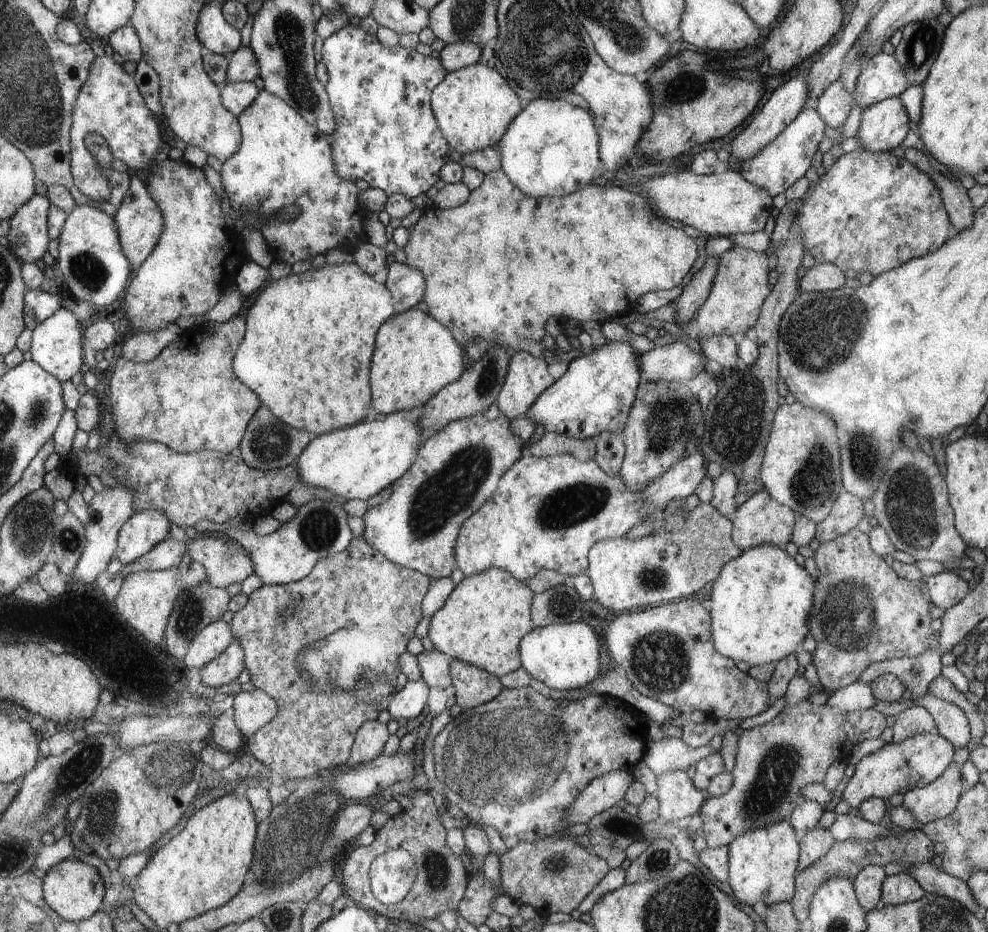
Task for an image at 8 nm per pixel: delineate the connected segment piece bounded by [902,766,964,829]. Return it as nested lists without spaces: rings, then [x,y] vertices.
[[[950,766],[936,781],[905,792],[902,806],[916,818],[918,829],[952,814],[962,795],[962,786],[964,780],[960,767]]]

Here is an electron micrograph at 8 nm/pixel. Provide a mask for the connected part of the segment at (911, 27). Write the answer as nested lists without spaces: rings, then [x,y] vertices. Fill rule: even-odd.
[[[937,18],[910,22],[902,29],[902,39],[896,48],[896,60],[908,78],[908,86],[924,84],[941,48],[945,26]]]

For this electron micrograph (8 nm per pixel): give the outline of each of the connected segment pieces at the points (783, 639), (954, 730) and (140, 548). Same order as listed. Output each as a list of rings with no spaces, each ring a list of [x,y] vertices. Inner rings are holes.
[[[755,546],[726,562],[710,592],[717,650],[736,663],[742,660],[751,666],[777,663],[789,657],[808,634],[814,608],[812,584],[810,574],[782,547]]]
[[[926,694],[918,702],[930,712],[936,723],[936,732],[945,736],[959,749],[967,747],[971,728],[966,715],[956,704],[950,704],[934,695]]]
[[[142,510],[134,513],[122,526],[118,541],[118,560],[123,566],[138,560],[150,552],[154,546],[160,544],[160,540],[166,538],[170,528],[168,515],[162,510]]]

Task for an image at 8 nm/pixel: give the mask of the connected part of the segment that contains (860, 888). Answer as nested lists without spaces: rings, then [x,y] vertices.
[[[868,865],[856,878],[852,879],[856,887],[857,898],[866,912],[879,907],[886,880],[888,876],[882,865]]]

